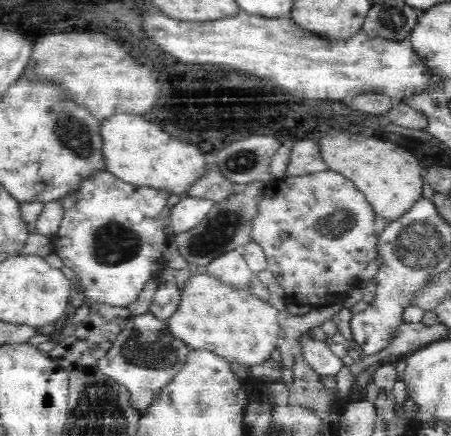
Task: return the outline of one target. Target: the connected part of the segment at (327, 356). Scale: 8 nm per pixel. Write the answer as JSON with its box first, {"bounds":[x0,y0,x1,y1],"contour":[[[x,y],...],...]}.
{"bounds":[298,328,344,375],"contour":[[[311,328],[302,331],[298,341],[304,361],[317,370],[320,375],[337,375],[344,365],[341,359],[331,351],[330,345],[315,337],[315,333],[311,331]]]}

